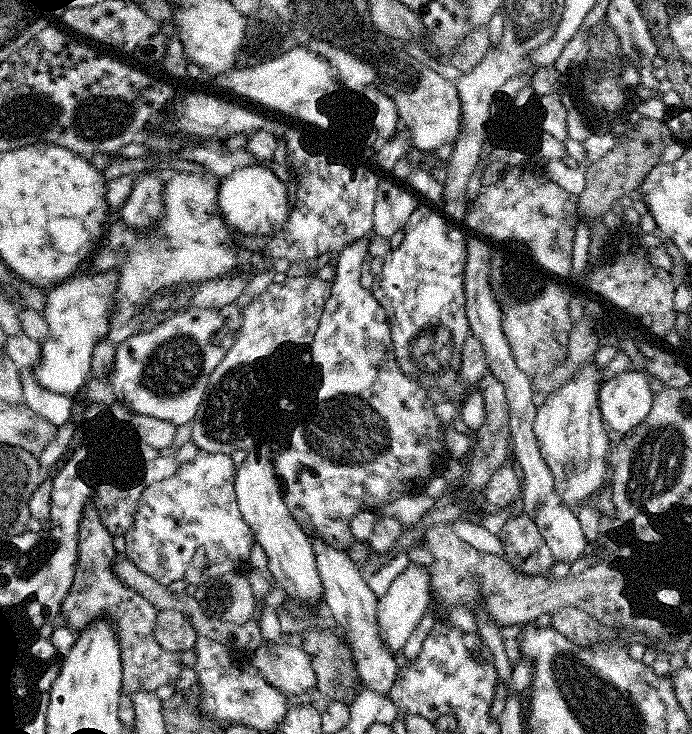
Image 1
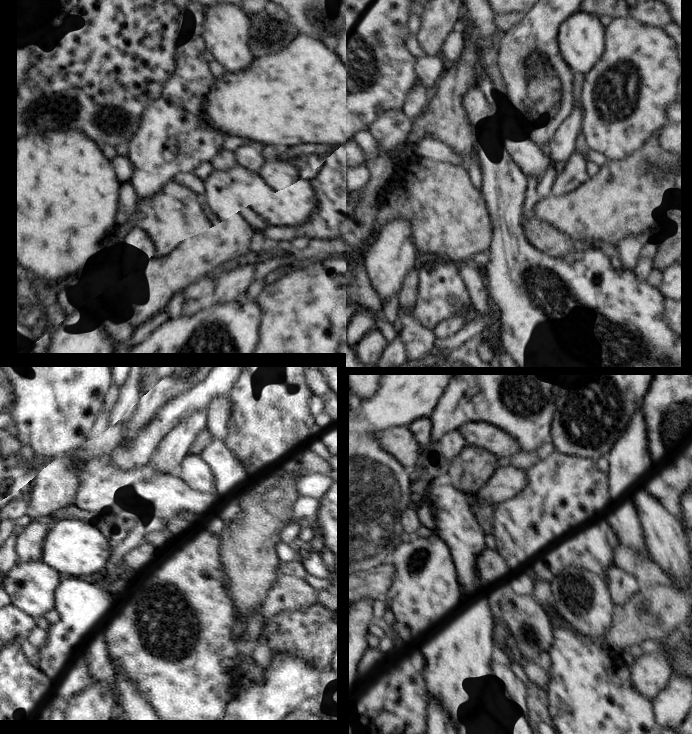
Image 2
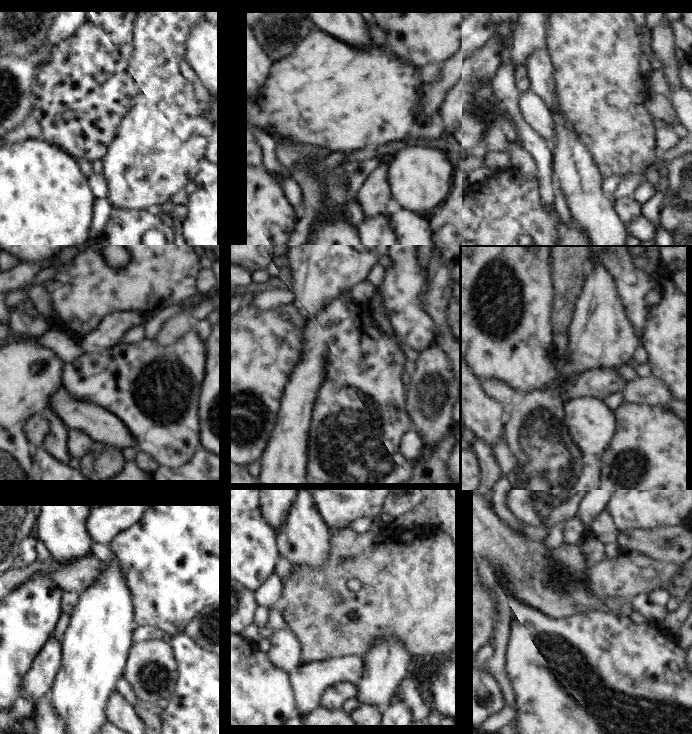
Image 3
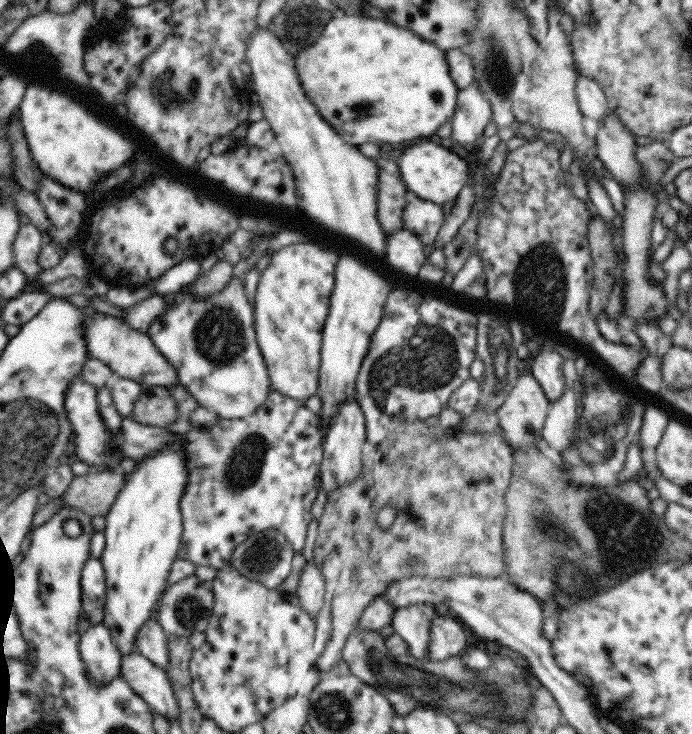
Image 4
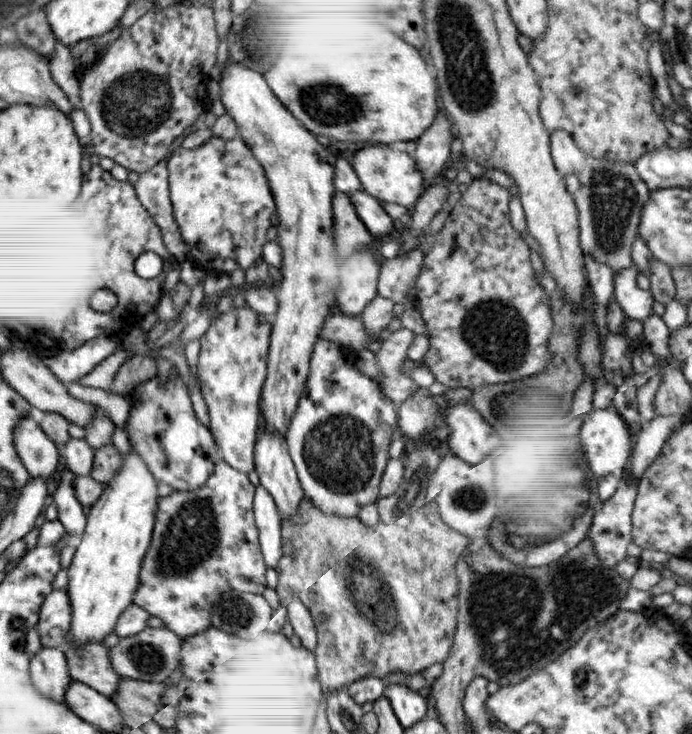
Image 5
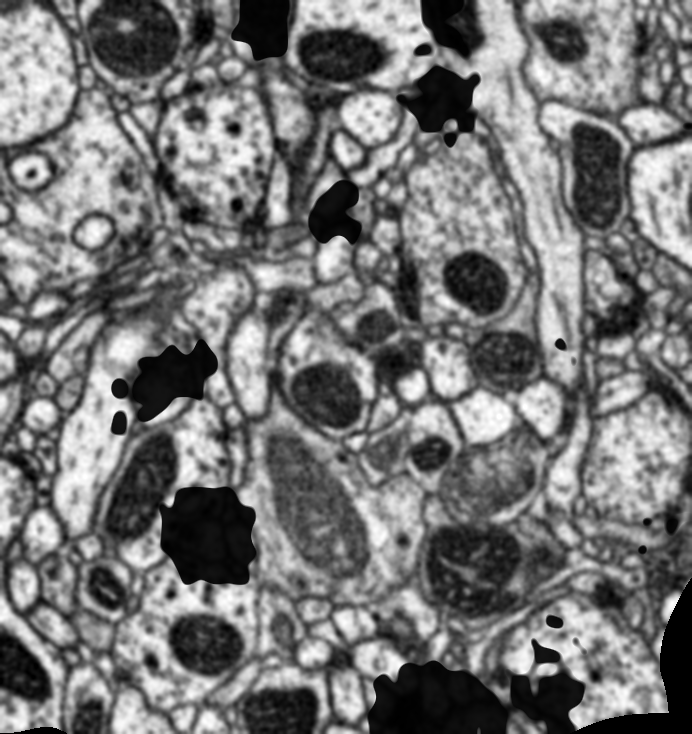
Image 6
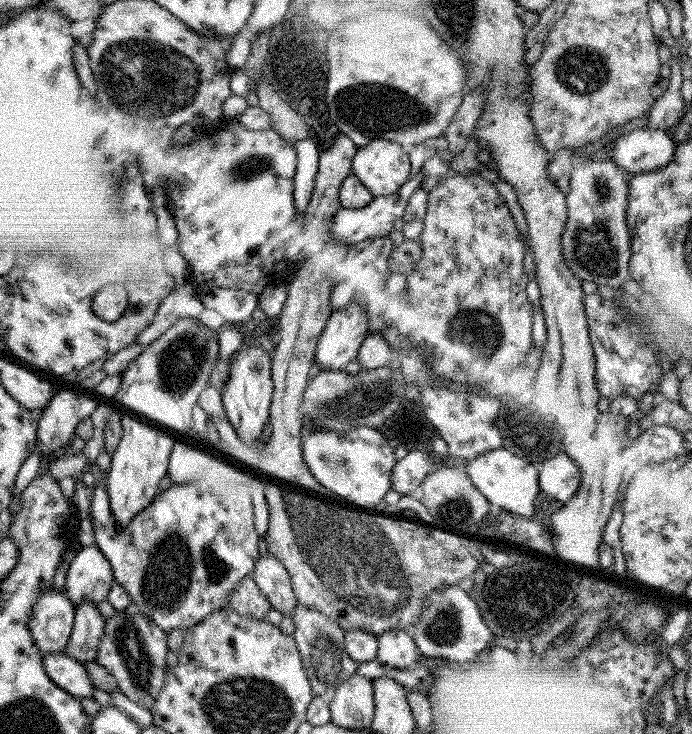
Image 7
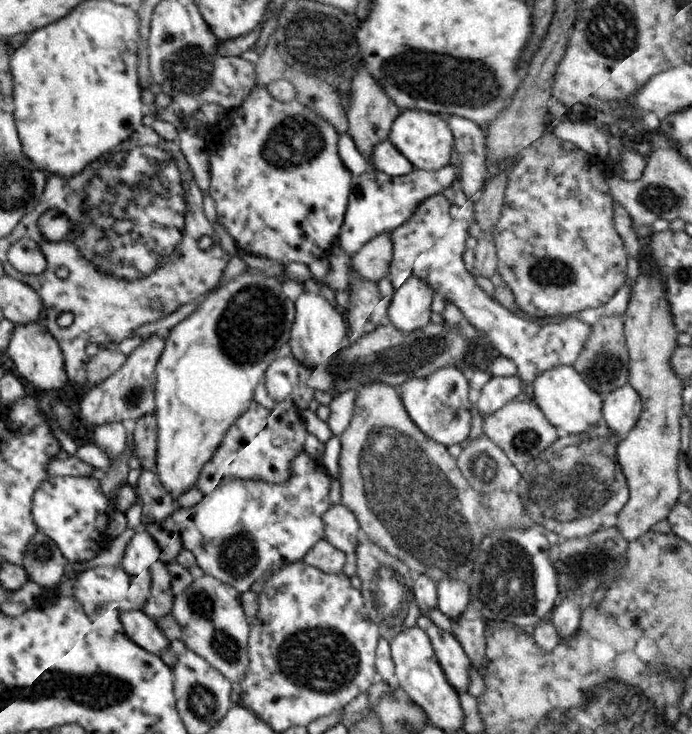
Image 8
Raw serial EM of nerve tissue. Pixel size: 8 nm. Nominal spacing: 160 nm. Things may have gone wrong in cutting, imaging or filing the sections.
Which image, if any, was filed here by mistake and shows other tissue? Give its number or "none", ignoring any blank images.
none

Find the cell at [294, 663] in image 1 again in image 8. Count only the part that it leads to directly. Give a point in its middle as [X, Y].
[341, 528]

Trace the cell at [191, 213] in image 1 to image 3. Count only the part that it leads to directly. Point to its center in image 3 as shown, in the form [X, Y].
[163, 271]

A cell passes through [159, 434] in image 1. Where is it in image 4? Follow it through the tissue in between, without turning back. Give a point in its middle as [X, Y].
[130, 354]

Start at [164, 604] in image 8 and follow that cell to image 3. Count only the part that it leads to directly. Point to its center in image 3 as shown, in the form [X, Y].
[120, 712]

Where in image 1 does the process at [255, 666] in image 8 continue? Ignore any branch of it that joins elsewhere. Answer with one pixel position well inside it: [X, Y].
[233, 692]

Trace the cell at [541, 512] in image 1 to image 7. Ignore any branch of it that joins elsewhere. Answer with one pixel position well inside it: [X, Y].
[509, 484]

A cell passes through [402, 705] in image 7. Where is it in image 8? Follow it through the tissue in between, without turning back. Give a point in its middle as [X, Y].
[449, 651]

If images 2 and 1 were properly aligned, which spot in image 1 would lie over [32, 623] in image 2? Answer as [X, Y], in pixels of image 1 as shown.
[382, 257]

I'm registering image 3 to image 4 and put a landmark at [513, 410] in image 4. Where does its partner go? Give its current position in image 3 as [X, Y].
[446, 472]

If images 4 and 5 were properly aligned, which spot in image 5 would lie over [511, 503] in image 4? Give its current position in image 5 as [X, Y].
[464, 582]

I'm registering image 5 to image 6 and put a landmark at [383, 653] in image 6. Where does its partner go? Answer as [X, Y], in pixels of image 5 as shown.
[427, 721]

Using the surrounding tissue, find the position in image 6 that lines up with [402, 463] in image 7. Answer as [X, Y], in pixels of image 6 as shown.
[381, 394]

